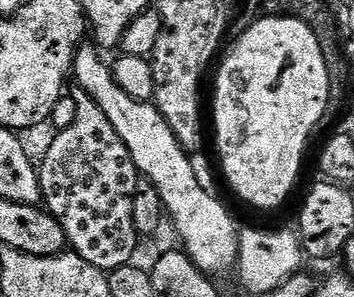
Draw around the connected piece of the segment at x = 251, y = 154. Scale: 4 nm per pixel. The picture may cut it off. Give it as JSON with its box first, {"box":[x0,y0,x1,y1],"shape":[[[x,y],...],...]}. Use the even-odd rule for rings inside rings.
{"box":[212,17,332,209],"shape":[[[262,17],[251,23],[216,73],[212,125],[216,128],[216,149],[229,187],[256,209],[276,209],[291,195],[300,177],[308,140],[332,101],[332,84],[322,47],[318,47],[318,39],[306,23],[293,17]]]}

